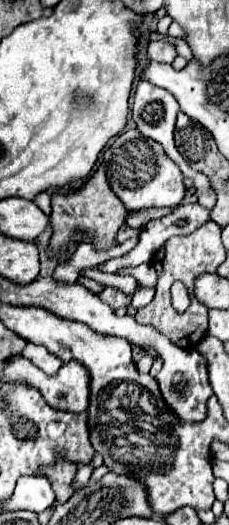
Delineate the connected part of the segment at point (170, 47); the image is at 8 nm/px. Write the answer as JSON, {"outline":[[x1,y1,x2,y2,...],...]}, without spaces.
{"outline":[[158,40,158,42,150,42,150,46,148,46,148,58,150,58,152,62,172,64,172,60,174,60,176,56,178,56,178,52,176,52,174,44,170,44,170,42]]}

